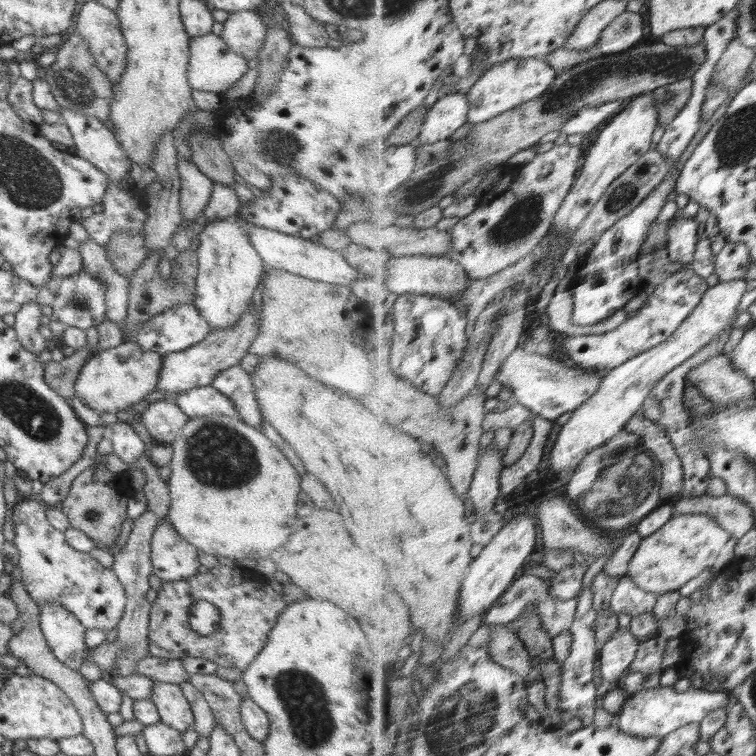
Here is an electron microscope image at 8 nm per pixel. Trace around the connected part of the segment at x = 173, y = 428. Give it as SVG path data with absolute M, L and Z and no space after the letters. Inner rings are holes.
M164 400L150 403L138 419L144 424L153 439L172 444L190 418L180 410L174 401Z

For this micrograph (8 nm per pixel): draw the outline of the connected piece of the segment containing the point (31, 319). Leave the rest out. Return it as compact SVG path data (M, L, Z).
M25 302L14 316L14 332L21 345L28 352L40 354L44 348L47 348L46 338L39 331L42 320L40 305L37 302Z

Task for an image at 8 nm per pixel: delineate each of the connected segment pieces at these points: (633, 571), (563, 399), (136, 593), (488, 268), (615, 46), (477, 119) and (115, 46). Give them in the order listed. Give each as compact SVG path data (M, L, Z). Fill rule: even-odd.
M708 514L676 515L656 534L643 539L641 547L630 563L628 577L640 588L656 594L678 591L690 580L700 577L712 568L722 548L732 540L733 534L726 526Z
M518 347L501 366L495 380L514 391L515 402L531 408L548 420L556 421L562 414L574 412L590 401L602 388L607 374L606 369L568 365L545 354L531 353L524 347Z
M147 509L142 516L134 519L126 545L113 554L114 565L111 567L111 570L116 574L118 581L122 583L126 593L123 617L117 624L118 637L116 642L119 644L119 653L114 674L120 676L135 674L137 662L149 654L148 633L151 604L146 599L146 592L150 590L149 578L152 575L151 538L159 522L159 518Z
M568 143L554 146L524 165L524 170L518 174L518 178L514 176L512 182L508 178L504 182L502 178L498 184L500 190L504 190L504 196L477 207L456 228L450 230L453 234L452 249L447 256L460 262L473 279L485 279L502 273L534 253L544 236L550 232L555 216L573 189L580 170L580 160L584 156L583 147L584 144L573 146Z
M626 11L604 31L600 43L587 49L593 58L630 50L641 44L646 34L646 22L639 12Z
M541 57L513 58L491 67L467 94L471 100L469 122L480 124L491 121L518 106L543 97L551 90L559 75L560 71Z
M96 1L81 3L74 19L73 30L87 40L89 51L97 60L98 68L112 82L112 86L116 85L127 65L127 46L120 29L120 20L116 17L116 12L102 4L96 3Z

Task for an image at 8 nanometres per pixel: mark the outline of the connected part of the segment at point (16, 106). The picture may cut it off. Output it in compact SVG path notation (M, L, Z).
M22 76L12 81L8 103L20 118L34 125L42 125L42 111L33 102L33 81Z

